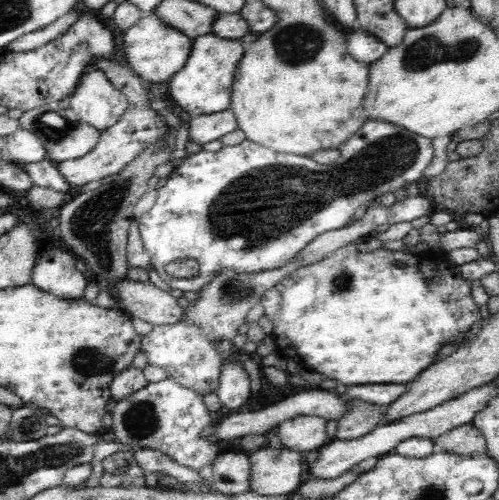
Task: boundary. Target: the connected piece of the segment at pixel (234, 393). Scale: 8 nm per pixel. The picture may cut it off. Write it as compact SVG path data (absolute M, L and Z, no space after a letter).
M241 363L223 365L217 394L225 408L240 413L252 395L250 376Z

